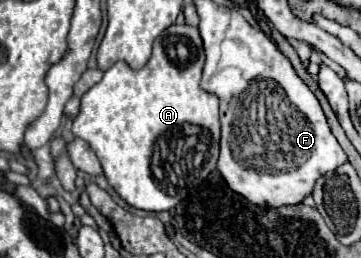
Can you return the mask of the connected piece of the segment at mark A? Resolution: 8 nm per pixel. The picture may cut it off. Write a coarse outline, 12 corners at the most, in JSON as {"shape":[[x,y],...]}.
{"shape":[[198,28],[116,62],[72,132],[134,208],[172,210],[212,170],[220,100]]}

